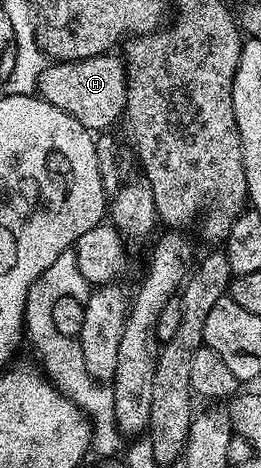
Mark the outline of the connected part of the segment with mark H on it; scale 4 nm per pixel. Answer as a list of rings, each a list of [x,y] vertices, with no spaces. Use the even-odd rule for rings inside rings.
[[[105,55],[81,61],[58,61],[47,64],[38,86],[39,96],[46,103],[54,103],[66,115],[78,119],[82,127],[93,131],[108,131],[116,120],[125,116],[124,104],[128,98],[128,74],[119,56]]]

